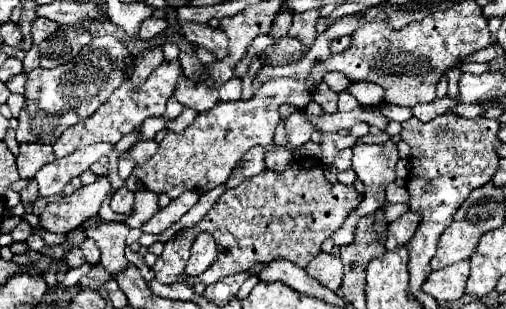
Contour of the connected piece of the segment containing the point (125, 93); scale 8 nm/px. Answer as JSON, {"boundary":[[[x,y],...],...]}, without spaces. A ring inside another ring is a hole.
{"boundary":[[[171,60],[171,62],[163,62],[159,68],[155,68],[143,84],[131,84],[129,78],[123,80],[123,84],[111,94],[111,98],[103,106],[97,108],[97,112],[93,116],[89,116],[87,120],[81,120],[79,124],[67,128],[67,132],[63,132],[63,136],[59,136],[59,140],[53,144],[55,156],[63,158],[63,156],[75,152],[81,146],[97,144],[97,142],[117,144],[125,134],[139,130],[147,118],[165,116],[165,104],[173,96],[181,72],[183,70],[181,70],[179,60]]]}

